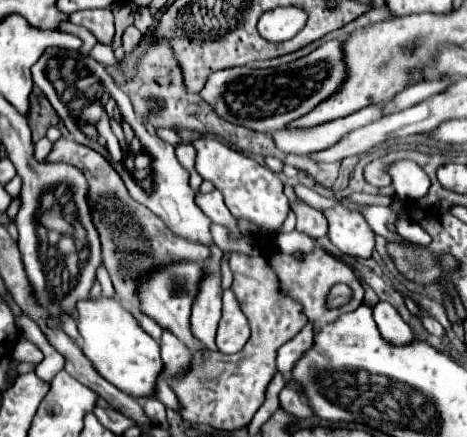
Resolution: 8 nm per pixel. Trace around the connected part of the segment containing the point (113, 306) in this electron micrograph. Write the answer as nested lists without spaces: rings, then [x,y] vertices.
[[[87,299],[77,303],[81,351],[93,363],[101,377],[113,383],[123,393],[135,399],[149,399],[155,395],[157,375],[163,371],[159,343],[149,337],[137,323],[137,319],[115,299]]]

